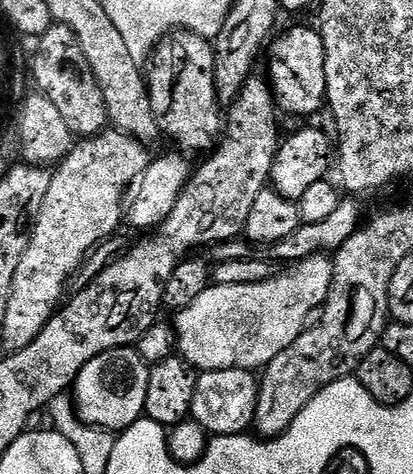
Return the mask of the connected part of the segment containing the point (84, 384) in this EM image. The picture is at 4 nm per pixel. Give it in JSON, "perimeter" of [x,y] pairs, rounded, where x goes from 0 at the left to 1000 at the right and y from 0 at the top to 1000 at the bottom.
{"perimeter":[[[327,732],[278,734],[257,738],[257,747],[237,747],[237,755],[199,772],[184,800],[184,871],[230,903],[259,903],[274,916],[298,911],[349,878],[354,814],[363,806],[361,774]]]}

